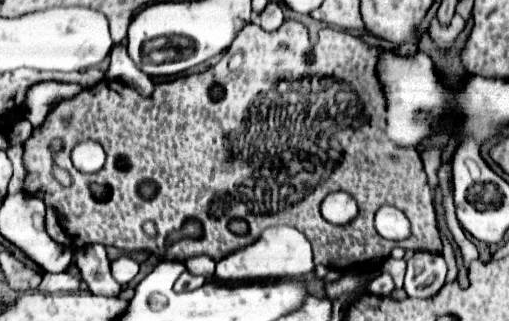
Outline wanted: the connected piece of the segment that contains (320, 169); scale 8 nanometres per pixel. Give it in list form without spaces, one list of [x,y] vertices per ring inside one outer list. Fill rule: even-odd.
[[[284,22],[274,32],[266,32],[256,24],[246,24],[214,68],[202,74],[176,76],[170,82],[158,82],[148,98],[112,80],[102,80],[92,88],[84,88],[70,100],[62,100],[48,114],[44,124],[36,126],[32,136],[24,142],[24,190],[32,190],[34,196],[42,198],[46,210],[56,216],[64,234],[76,234],[84,246],[102,244],[128,252],[150,252],[162,260],[184,262],[190,256],[202,254],[212,260],[220,260],[254,242],[262,230],[270,226],[270,222],[272,226],[286,222],[288,226],[298,228],[312,244],[314,264],[334,268],[336,272],[348,272],[352,276],[362,276],[378,268],[394,246],[414,252],[426,250],[442,254],[442,240],[436,228],[432,196],[422,160],[414,148],[392,146],[384,132],[386,120],[380,116],[384,110],[384,92],[376,78],[378,48],[366,46],[360,38],[348,32],[322,28],[318,44],[312,50],[312,58],[306,58],[308,52],[310,40],[304,24]],[[234,52],[244,56],[238,70],[228,68],[228,60]],[[212,84],[220,84],[224,88],[224,96],[220,100],[210,96]],[[54,138],[64,140],[64,148],[56,154],[48,148]],[[88,138],[100,142],[106,150],[106,164],[96,174],[78,172],[70,160],[74,142]],[[54,168],[64,168],[72,176],[72,184],[58,184],[52,174]],[[90,184],[106,186],[106,198],[96,200],[90,192]],[[144,186],[150,186],[152,198],[142,196]],[[340,190],[360,202],[360,214],[346,226],[334,226],[320,214],[322,200]],[[384,204],[396,206],[408,218],[414,218],[412,236],[408,240],[388,242],[378,236],[374,230],[374,214]],[[190,218],[200,222],[202,234],[198,238],[180,238],[174,244],[168,244],[168,234],[180,230]],[[232,218],[246,220],[248,234],[232,234],[228,230],[228,222]],[[144,220],[152,220],[156,224],[156,238],[142,232],[140,226]]]

